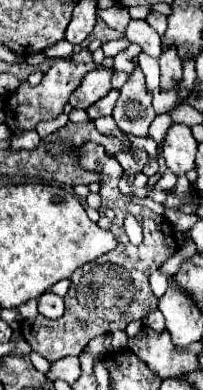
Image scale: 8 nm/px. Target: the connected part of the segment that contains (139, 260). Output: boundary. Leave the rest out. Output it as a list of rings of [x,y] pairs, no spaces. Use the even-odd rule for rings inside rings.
[[[87,146],[87,150],[83,150],[83,154],[79,154],[79,164],[85,170],[95,170],[101,172],[103,182],[101,182],[101,220],[97,222],[101,228],[109,228],[115,236],[117,236],[117,250],[99,256],[95,262],[87,262],[85,266],[77,268],[71,276],[71,288],[65,294],[65,314],[57,320],[47,320],[41,314],[37,314],[37,318],[33,320],[25,320],[21,326],[21,334],[23,338],[33,346],[35,352],[39,352],[41,356],[45,356],[49,362],[55,362],[59,358],[65,356],[79,356],[83,352],[83,348],[87,346],[87,342],[99,334],[105,332],[115,332],[115,330],[125,330],[125,326],[131,320],[141,320],[147,312],[157,308],[157,298],[151,292],[149,286],[149,276],[153,270],[157,270],[169,256],[175,254],[177,246],[175,246],[175,238],[173,238],[173,230],[169,226],[169,222],[163,216],[153,214],[149,208],[145,206],[137,206],[129,196],[121,194],[119,190],[119,180],[123,176],[123,168],[117,160],[107,158],[107,154],[103,154],[101,146]],[[97,164],[103,164],[105,170],[99,170]],[[111,208],[117,218],[125,218],[127,214],[133,214],[141,226],[143,226],[143,242],[139,246],[133,246],[125,232],[117,232],[117,228],[113,230],[115,222],[107,220],[105,210]]]

